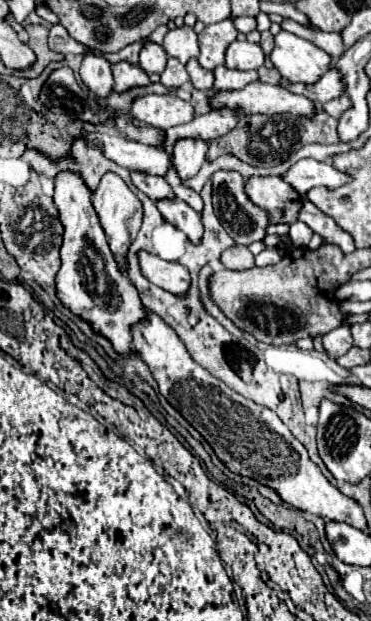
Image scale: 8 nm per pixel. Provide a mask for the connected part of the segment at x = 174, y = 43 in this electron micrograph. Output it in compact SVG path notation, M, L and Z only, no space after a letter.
M189 25L169 29L163 41L163 49L167 51L169 57L175 57L181 63L187 63L191 57L199 57L197 33Z

